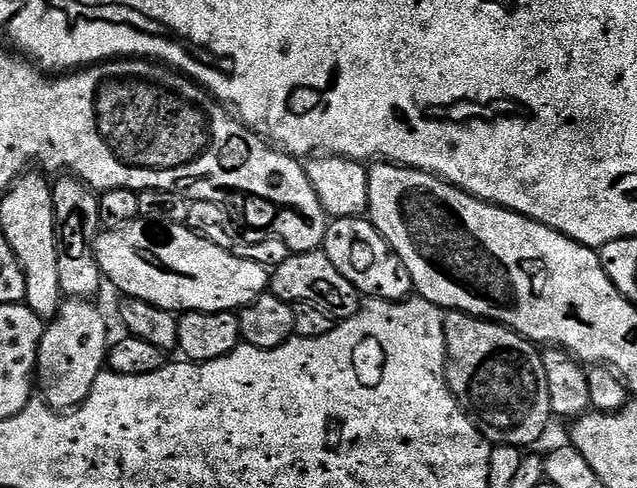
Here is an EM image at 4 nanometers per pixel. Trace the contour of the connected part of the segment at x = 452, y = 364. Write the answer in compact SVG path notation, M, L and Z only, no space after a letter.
M450 310L444 321L447 349L447 385L464 410L478 423L480 433L494 444L507 444L522 449L537 442L553 419L553 402L549 397L542 352L527 338L506 325Z

